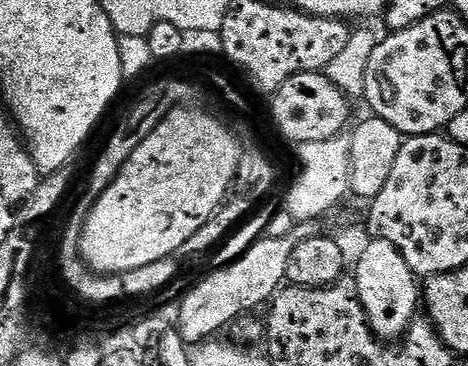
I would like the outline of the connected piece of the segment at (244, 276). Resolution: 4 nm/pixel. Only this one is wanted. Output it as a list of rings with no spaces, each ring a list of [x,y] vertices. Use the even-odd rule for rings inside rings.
[[[301,219],[292,229],[290,234],[282,238],[270,239],[261,237],[238,260],[230,266],[220,268],[202,279],[192,287],[185,296],[178,310],[176,327],[185,344],[198,346],[217,335],[228,322],[237,321],[241,316],[264,303],[271,301],[272,297],[280,290],[287,279],[286,266],[294,247],[306,242],[306,238],[321,235],[320,220]]]

